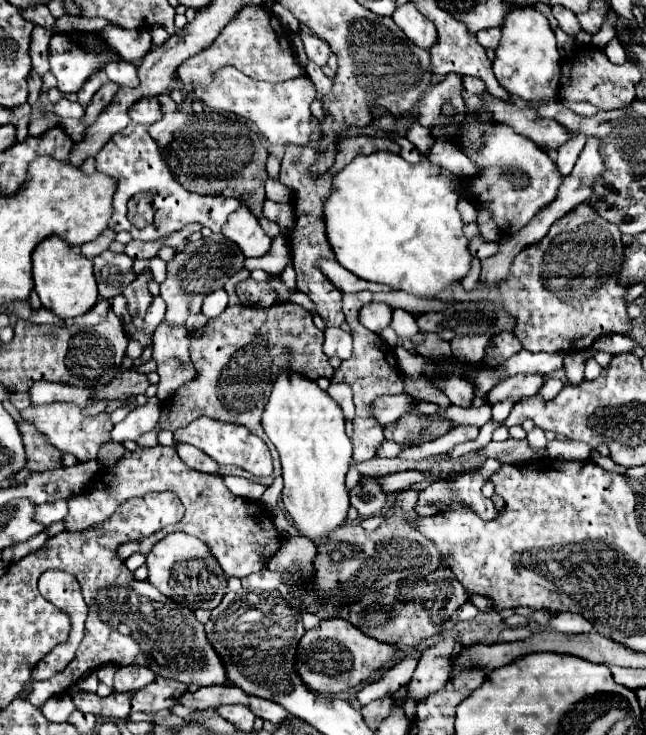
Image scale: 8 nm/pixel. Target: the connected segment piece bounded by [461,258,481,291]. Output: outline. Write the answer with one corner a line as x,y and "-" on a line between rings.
473,258
469,273
461,281
466,291
471,291
473,288
477,287
480,272
481,262
478,258

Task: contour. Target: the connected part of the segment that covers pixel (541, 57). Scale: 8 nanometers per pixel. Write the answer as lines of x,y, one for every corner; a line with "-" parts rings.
523,7
511,11
503,25
501,25
503,37
499,47
495,49
493,59
493,73
505,91
509,91
515,97
521,97
525,101
533,103
549,103
557,99
559,91
559,79
561,79
561,57
557,53
555,33
549,27
549,21
535,11
533,7

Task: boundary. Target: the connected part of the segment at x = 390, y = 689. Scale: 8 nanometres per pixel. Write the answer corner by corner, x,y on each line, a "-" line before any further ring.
414,649
410,655
401,660
398,665
384,672
380,679
365,686
358,694
357,699
361,706
365,706
385,696
391,696
412,677
421,657
421,650

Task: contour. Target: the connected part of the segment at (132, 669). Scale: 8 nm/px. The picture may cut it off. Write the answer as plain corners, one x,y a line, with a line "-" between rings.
127,665
127,667
117,669
113,687
115,687
115,691
137,691
137,689
149,685
153,679
155,679
155,675
147,667

